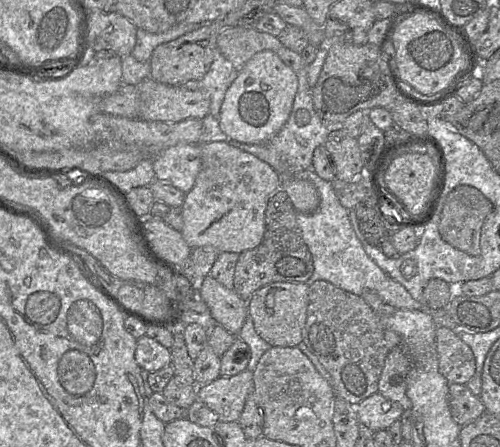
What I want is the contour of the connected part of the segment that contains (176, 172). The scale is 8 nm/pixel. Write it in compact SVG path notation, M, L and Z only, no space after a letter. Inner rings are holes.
M177 144L152 160L156 180L169 183L186 194L193 188L201 169L200 144Z

